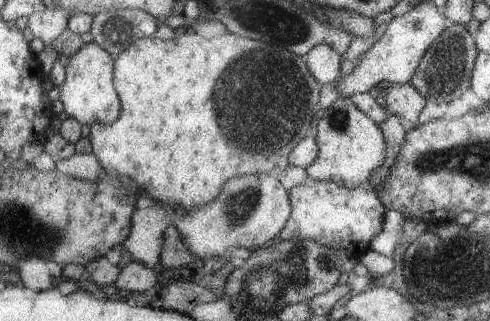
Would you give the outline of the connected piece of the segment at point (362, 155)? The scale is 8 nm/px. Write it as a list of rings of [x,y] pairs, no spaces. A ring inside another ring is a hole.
[[[349,97],[335,99],[315,125],[313,134],[318,153],[305,169],[308,182],[331,181],[354,189],[363,186],[368,178],[383,164],[385,141],[378,124],[351,102]]]

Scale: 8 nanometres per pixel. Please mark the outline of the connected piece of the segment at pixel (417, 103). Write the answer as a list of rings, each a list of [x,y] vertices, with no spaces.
[[[393,83],[385,90],[385,102],[388,114],[397,115],[403,120],[415,123],[421,109],[428,105],[427,101],[407,83]]]

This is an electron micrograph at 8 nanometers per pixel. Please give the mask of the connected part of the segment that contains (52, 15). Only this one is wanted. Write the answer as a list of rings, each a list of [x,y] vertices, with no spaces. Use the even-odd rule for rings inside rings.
[[[46,8],[29,17],[28,27],[35,37],[42,40],[45,45],[51,46],[52,42],[68,27],[70,17],[65,8]]]

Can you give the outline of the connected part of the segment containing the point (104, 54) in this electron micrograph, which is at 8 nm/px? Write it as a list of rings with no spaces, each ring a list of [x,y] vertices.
[[[85,43],[66,66],[66,79],[59,88],[59,100],[69,118],[77,119],[81,124],[113,124],[121,114],[121,97],[114,83],[116,58],[99,43]]]

